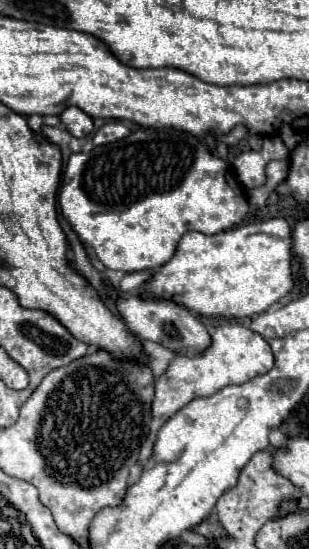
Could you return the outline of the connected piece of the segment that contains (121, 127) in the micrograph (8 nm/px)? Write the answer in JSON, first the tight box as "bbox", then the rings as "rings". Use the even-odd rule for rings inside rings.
{"bbox":[93,121,129,147],"rings":[[[107,121],[95,135],[93,135],[93,145],[99,147],[99,145],[105,145],[105,143],[111,143],[111,141],[119,141],[123,137],[127,137],[129,127],[121,121]]]}

